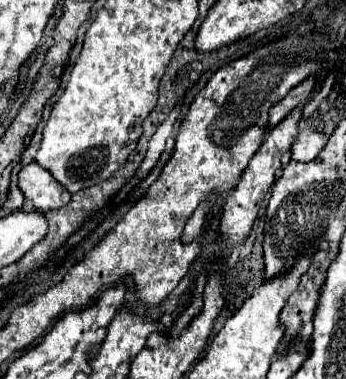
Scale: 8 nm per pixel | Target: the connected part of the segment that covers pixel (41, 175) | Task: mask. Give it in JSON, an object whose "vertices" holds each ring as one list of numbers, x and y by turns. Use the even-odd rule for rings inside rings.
{"vertices":[[35,161,25,165,19,171,19,189,25,199,31,199,33,207,39,211,61,209,69,203,71,193,61,187,61,183,49,173,49,169,41,169]]}

